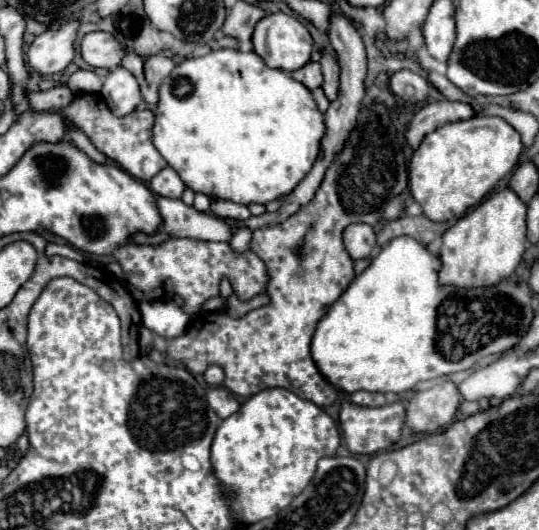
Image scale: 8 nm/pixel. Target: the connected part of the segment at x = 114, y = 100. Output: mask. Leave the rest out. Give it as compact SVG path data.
M121 66L107 74L107 80L101 88L101 96L105 98L109 110L113 110L113 114L117 114L119 118L131 114L143 100L135 76Z

